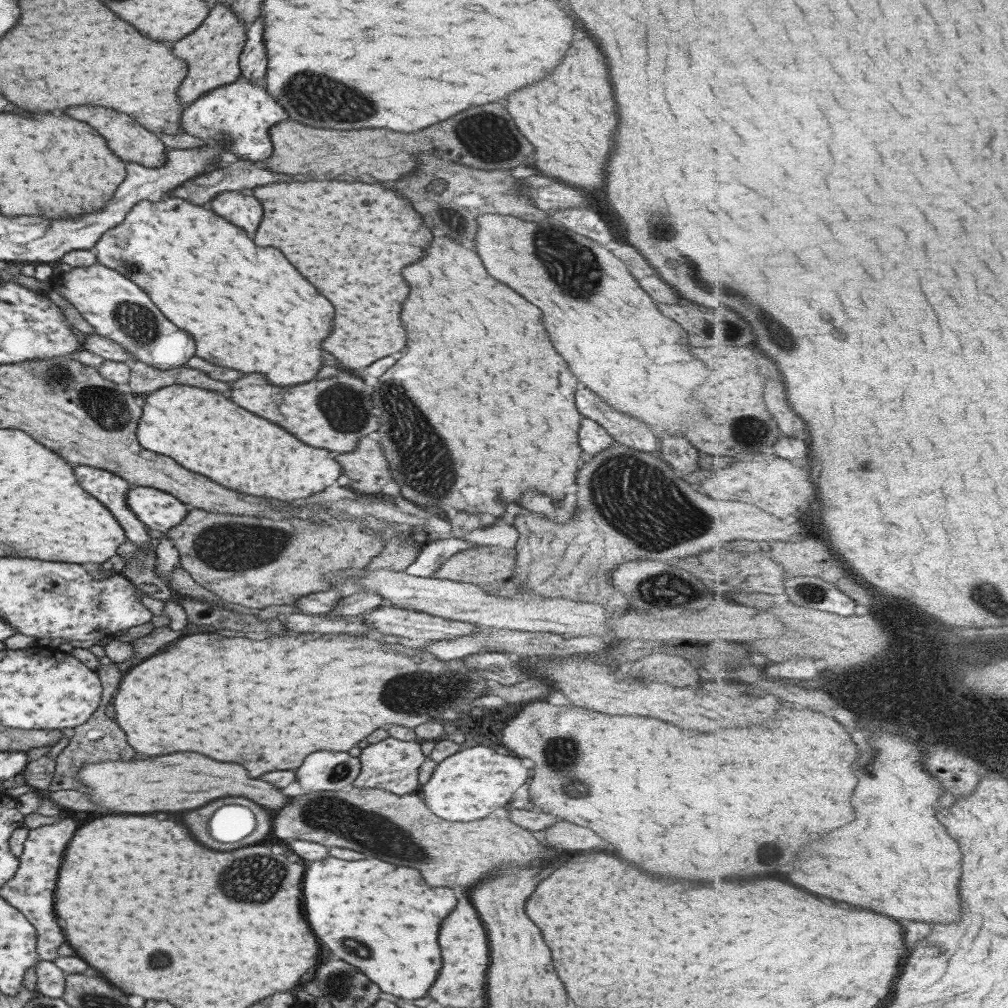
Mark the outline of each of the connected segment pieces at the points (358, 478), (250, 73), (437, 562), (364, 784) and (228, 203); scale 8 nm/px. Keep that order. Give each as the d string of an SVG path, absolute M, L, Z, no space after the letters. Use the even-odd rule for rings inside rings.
M361 437L353 450L333 454L348 478L348 488L366 497L379 495L380 488L389 482L386 458L377 444L377 438Z
M255 20L249 30L246 30L246 39L243 50L239 55L240 76L244 80L252 80L256 84L263 82L263 72L267 66L267 58L265 58L265 50L261 44L261 20Z
M455 537L433 540L418 551L416 559L403 571L413 576L431 577L447 558L473 546L471 541Z
M388 736L387 739L361 749L358 756L360 771L349 787L376 788L397 796L411 794L419 786L418 768L425 759L419 745L418 740L404 742Z
M235 190L220 192L209 202L209 208L227 222L247 232L255 232L261 220L261 206L251 196L245 196L245 191L239 191L239 194Z

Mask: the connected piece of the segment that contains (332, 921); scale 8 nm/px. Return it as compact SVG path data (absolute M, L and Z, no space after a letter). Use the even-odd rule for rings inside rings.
M323 858L305 864L301 880L301 896L305 908L305 920L313 930L315 938L327 946L337 958L357 966L381 992L397 998L421 998L433 984L439 972L439 946L437 928L439 922L453 910L455 896L451 888L427 886L417 870L405 866L391 866L387 862L365 858L365 860L337 860Z

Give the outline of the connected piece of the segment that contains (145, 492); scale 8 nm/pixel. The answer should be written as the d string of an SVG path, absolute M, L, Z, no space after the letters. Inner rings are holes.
M137 485L128 488L125 504L137 520L157 534L165 534L166 530L181 523L189 511L189 506L179 502L173 495Z

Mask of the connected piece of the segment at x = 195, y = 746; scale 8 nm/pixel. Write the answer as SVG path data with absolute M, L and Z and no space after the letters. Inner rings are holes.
M193 634L193 636L185 636L175 642L169 644L167 650L163 650L163 654L155 654L151 658L147 658L147 662L141 662L137 666L131 668L131 672L127 672L121 678L119 684L119 692L111 698L113 702L113 712L115 712L115 720L119 724L119 728L123 730L129 746L139 752L139 754L149 754L149 756L159 756L159 754L171 754L171 752L197 752L203 756L209 756L213 760L223 762L223 754L225 754L225 762L237 762L241 764L251 778L263 774L263 772L273 772L273 770L293 770L301 764L301 760L315 752L315 750L333 750L333 752L347 752L349 748L353 748L357 742L361 742L367 734L371 734L377 726L383 724L397 724L405 728L414 729L415 726L425 722L440 720L441 714L445 710L459 710L459 714L463 717L463 710L473 708L471 703L473 698L481 696L485 688L491 688L490 682L484 680L483 672L475 669L467 669L463 665L462 659L451 659L448 661L439 661L429 652L420 649L419 647L411 648L404 646L401 642L387 641L383 639L371 639L362 636L345 636L345 634L329 634L329 638L319 636L319 638L309 638L309 634L299 634L299 636L273 636L267 640L247 640L247 638L225 638L225 636L215 636L215 634ZM207 702L209 702L209 734L207 734ZM343 726L367 726L367 728L353 728L353 732L345 732Z

